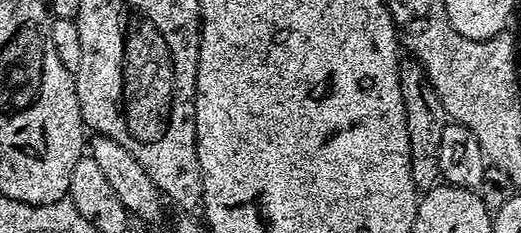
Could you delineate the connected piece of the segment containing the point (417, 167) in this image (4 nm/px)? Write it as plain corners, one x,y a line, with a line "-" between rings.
407,57
400,62
399,84
401,101
405,101
405,125
409,130
411,179
418,190
424,191
436,186
440,180
437,153
440,149
442,130
449,120
441,105
441,97
437,97
437,89
433,89
418,59

